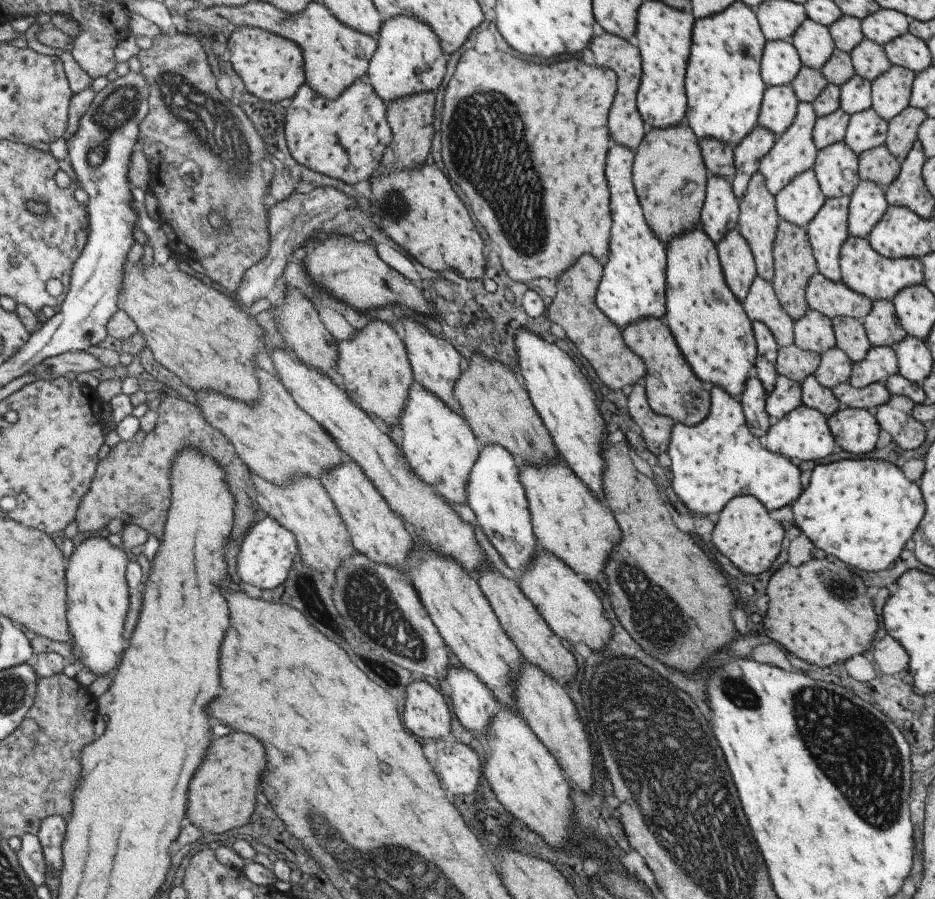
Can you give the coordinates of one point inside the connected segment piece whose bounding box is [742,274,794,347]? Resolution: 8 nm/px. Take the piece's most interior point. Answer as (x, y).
(760, 303)

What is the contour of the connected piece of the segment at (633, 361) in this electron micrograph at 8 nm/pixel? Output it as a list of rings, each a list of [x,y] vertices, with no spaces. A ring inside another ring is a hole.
[[[582,254],[556,278],[556,293],[545,311],[549,322],[561,326],[565,336],[573,342],[579,354],[590,364],[596,374],[595,380],[616,391],[643,379],[646,365],[623,342],[622,333],[615,324],[597,308],[594,296],[601,275],[602,261],[590,254]]]

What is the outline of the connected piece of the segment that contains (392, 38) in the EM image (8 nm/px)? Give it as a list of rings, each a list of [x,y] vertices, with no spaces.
[[[396,16],[382,21],[375,41],[376,47],[368,60],[364,80],[371,85],[372,91],[385,103],[385,106],[395,99],[426,93],[427,91],[433,92],[445,81],[447,55],[441,50],[435,33],[428,25],[411,17]]]

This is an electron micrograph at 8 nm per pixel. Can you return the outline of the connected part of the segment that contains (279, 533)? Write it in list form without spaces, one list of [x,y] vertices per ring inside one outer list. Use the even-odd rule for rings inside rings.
[[[266,516],[247,528],[245,537],[239,546],[236,570],[242,582],[247,582],[260,590],[271,590],[287,578],[287,572],[291,568],[295,554],[298,554],[298,548],[292,532],[283,528],[271,517]]]

